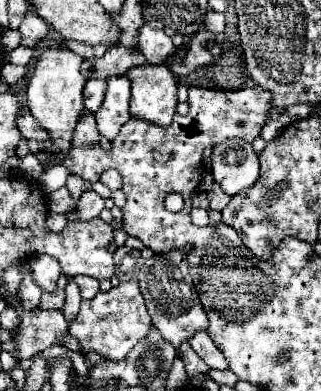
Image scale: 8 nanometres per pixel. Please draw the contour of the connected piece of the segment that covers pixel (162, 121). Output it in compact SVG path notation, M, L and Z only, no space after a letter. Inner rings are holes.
M139 65L125 73L131 79L131 117L167 127L177 107L177 81L167 65Z

